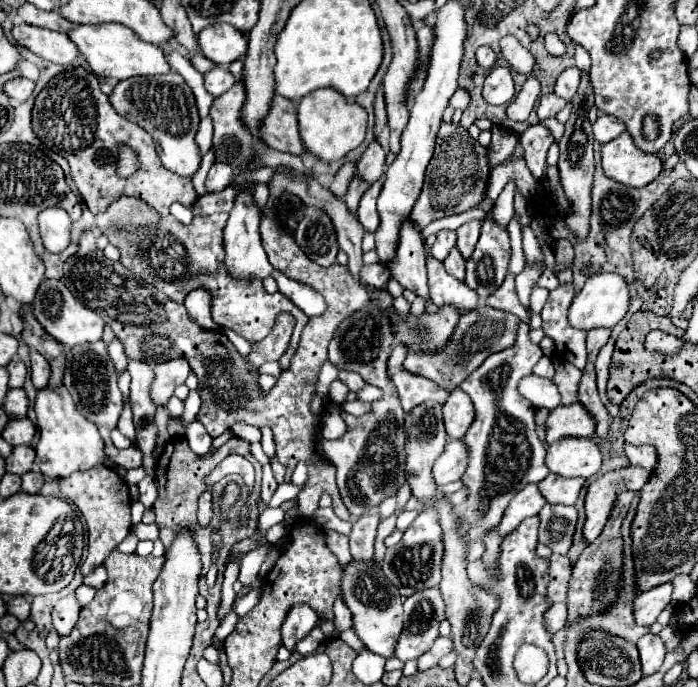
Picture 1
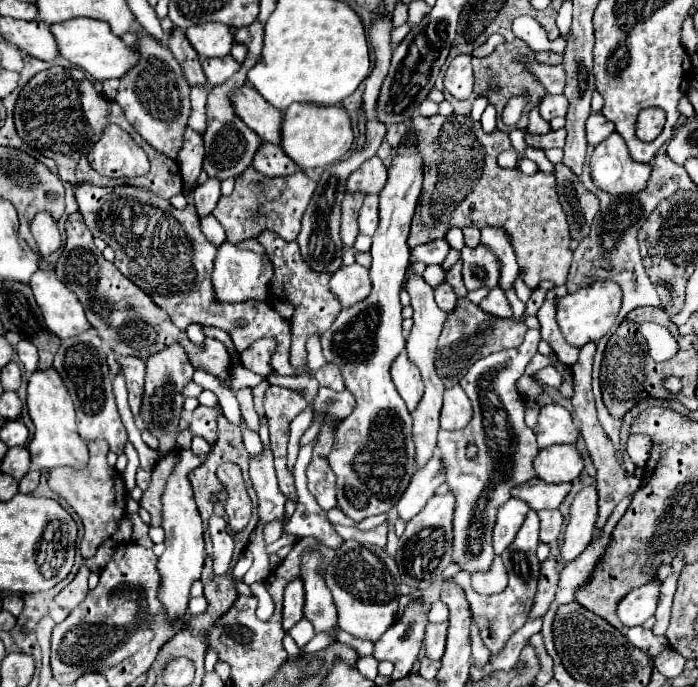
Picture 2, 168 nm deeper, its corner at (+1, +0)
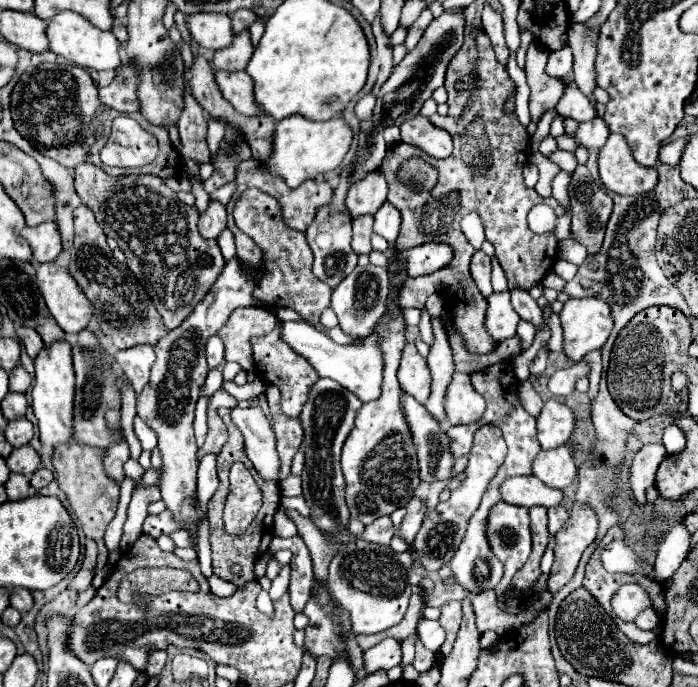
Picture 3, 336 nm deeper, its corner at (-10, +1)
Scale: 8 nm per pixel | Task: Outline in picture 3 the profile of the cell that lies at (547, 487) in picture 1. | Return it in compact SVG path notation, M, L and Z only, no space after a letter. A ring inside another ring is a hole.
M514 476L514 478L506 478L500 484L500 494L502 500L514 506L556 506L562 500L562 492L560 490L552 490L544 484L540 484L540 480L536 480L534 476Z

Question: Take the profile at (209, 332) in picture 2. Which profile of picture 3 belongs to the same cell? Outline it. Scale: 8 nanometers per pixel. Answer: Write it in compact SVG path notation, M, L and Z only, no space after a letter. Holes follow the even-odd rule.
M234 258L226 262L222 274L210 288L208 296L204 296L192 314L176 328L170 330L164 338L154 344L156 362L150 370L150 380L144 390L138 394L136 410L138 416L158 434L158 450L162 456L162 478L160 478L160 492L162 500L166 502L168 510L174 514L178 522L188 520L192 524L190 532L196 526L196 442L194 442L194 406L200 396L200 388L208 374L208 364L204 356L206 342L212 335L217 335L218 330L226 324L228 316L238 307L250 305L260 306L252 292L261 279L262 274L245 277L245 272L240 268L240 262Z

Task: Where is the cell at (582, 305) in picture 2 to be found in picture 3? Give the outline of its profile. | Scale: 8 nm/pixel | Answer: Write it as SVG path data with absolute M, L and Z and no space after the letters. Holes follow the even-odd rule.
M570 298L560 312L560 324L564 332L564 356L570 362L578 362L588 352L600 350L612 332L608 304L596 298Z

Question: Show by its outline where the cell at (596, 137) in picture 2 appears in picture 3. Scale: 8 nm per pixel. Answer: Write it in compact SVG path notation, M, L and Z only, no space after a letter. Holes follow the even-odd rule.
M596 118L590 122L582 122L574 134L574 140L586 148L602 148L608 136L608 126L602 122L602 118Z

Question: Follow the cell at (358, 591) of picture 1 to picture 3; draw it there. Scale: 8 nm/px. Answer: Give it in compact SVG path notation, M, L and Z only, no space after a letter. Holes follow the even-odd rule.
M350 540L338 550L328 566L328 590L332 600L350 614L354 634L376 634L396 626L408 608L410 582L408 570L412 552L394 552L390 546L378 546L364 540Z

